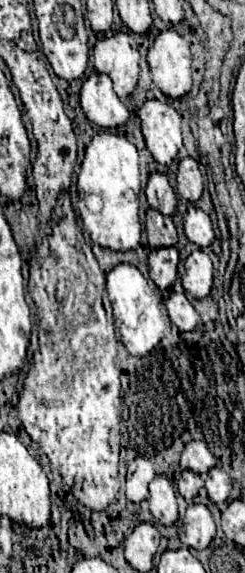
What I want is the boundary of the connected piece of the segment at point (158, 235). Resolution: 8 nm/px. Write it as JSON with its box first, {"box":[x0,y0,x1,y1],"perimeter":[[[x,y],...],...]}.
{"box":[145,210,177,250],"perimeter":[[[147,210],[145,230],[147,230],[151,250],[177,244],[177,230],[171,216],[163,216],[157,210]]]}

